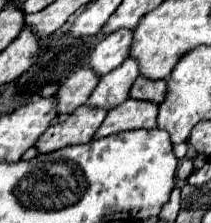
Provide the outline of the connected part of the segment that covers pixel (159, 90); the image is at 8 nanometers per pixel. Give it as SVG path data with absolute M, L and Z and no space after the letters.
M138 77L130 97L134 99L146 99L154 103L162 103L166 97L166 79L148 79L148 77Z

